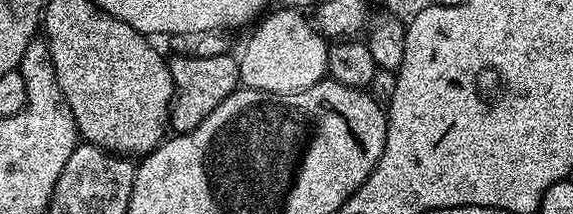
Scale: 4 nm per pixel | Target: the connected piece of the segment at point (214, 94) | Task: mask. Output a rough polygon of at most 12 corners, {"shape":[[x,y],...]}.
{"shape":[[239,58],[170,59],[169,126],[188,134],[240,89]]}

